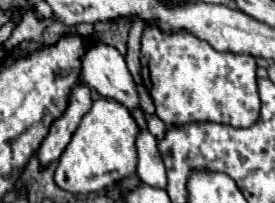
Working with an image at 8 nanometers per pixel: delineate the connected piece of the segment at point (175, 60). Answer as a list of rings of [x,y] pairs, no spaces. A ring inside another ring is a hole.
[[[148,25],[142,33],[140,63],[144,85],[156,105],[156,115],[168,129],[198,121],[250,127],[258,119],[258,77],[252,55],[220,53],[184,29],[166,33],[156,25]]]

